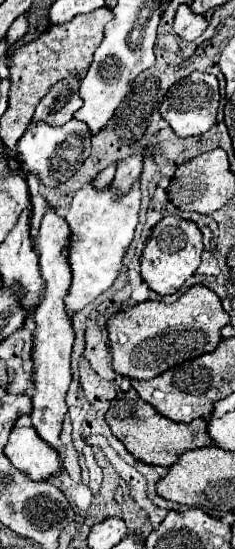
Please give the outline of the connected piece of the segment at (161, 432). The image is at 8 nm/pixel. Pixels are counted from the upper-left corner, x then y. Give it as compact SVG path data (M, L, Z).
M131 388L129 392L121 392L113 402L111 408L107 410L107 424L111 426L111 432L125 444L125 448L141 462L145 464L155 464L155 466L173 466L177 458L195 448L211 446L215 444L213 438L207 432L207 420L197 418L189 424L179 424L171 422L165 416L157 414L155 408L139 398L139 394Z

